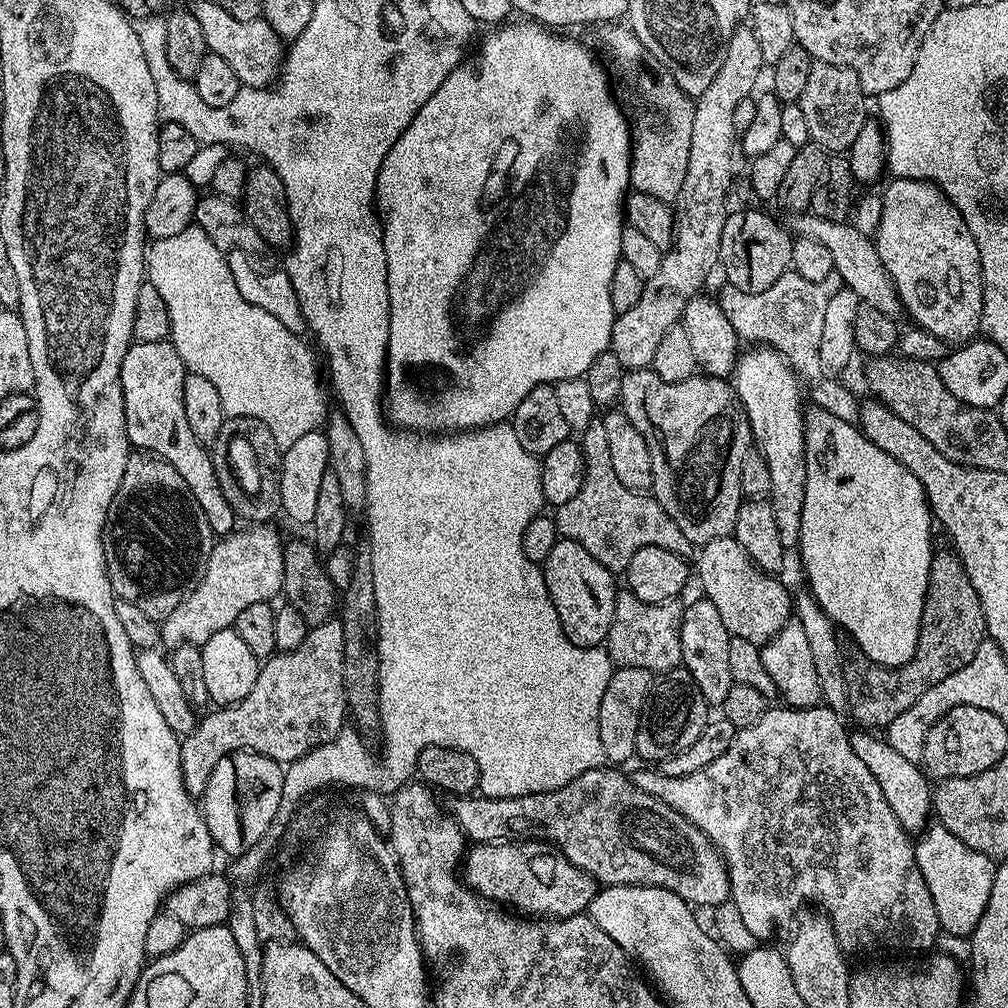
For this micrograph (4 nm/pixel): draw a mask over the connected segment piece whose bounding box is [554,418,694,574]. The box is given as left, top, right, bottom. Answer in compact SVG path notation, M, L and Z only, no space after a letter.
M597 418L586 426L578 443L584 451L586 474L582 482L582 490L570 498L570 502L559 505L555 509L554 519L557 533L565 540L573 540L581 544L602 566L606 566L614 574L627 569L630 558L642 546L662 546L662 550L671 550L673 554L688 558L693 555L694 545L678 530L678 522L670 518L666 510L651 496L635 492L614 475L614 465L610 462L610 445L606 435L603 419Z

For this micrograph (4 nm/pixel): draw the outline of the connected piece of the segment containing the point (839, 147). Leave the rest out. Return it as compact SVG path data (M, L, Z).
M813 62L810 78L806 78L802 98L798 101L802 114L806 117L811 143L817 144L829 154L847 153L854 138L858 138L858 133L862 131L866 119L864 100L866 94L857 72L846 66L834 66L830 62Z

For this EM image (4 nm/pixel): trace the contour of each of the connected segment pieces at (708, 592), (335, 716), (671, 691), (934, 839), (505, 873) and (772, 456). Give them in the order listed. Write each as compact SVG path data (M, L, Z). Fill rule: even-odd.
M723 536L714 542L703 545L699 549L700 561L694 564L694 568L700 571L700 584L704 587L703 595L710 601L714 602L714 606L718 606L718 614L722 614L722 622L726 622L726 630L732 636L738 638L746 638L746 642L763 646L772 640L778 630L782 630L782 626L788 623L794 612L794 600L782 585L776 581L775 575L763 572L755 562L746 554L746 550L742 550L742 546L732 536Z
M339 619L327 620L325 624L309 627L306 642L293 652L276 652L261 663L258 682L250 689L250 694L237 704L217 707L216 712L201 719L190 735L180 740L180 765L184 775L184 789L193 798L203 797L210 782L214 766L229 752L247 750L257 752L276 761L281 766L293 764L311 748L333 740L346 724L344 703L344 635Z
M671 668L653 679L648 700L644 703L644 713L638 726L636 756L644 762L659 762L686 750L702 734L704 725L710 719L710 706L702 698L694 678L686 669Z
M939 822L929 823L919 839L914 844L918 870L926 882L926 890L930 890L930 898L934 898L934 910L938 910L941 929L950 936L971 937L988 909L997 861L986 854L978 854L978 850L970 850L966 842L958 842L958 838Z
M533 839L499 844L473 843L462 861L462 879L477 896L497 905L507 906L528 918L565 920L587 913L598 891L594 877L566 859L559 848L543 840Z
M752 346L748 353L737 359L734 369L734 387L748 421L752 427L752 439L758 445L770 470L772 491L770 503L774 510L774 522L778 522L778 535L785 549L799 545L802 530L802 502L804 501L804 414L806 403L800 397L802 381L787 360L773 348Z

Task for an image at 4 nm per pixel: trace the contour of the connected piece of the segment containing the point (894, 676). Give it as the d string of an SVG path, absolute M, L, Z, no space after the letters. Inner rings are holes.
M937 551L933 555L932 569L928 575L928 589L922 610L920 633L918 634L918 646L914 650L910 662L906 662L901 668L883 668L863 654L847 657L844 666L845 682L848 687L846 708L848 712L852 711L852 716L860 723L857 725L861 729L887 729L888 724L894 722L894 718L898 718L898 714L902 714L902 710L910 710L910 706L914 706L914 702L918 702L918 698L922 698L922 694L926 694L926 690L930 690L930 686L942 682L942 678L946 678L950 674L954 674L954 670L966 666L966 662L970 662L974 658L978 646L986 638L982 602L962 566L960 557L956 555L955 551L947 551Z

